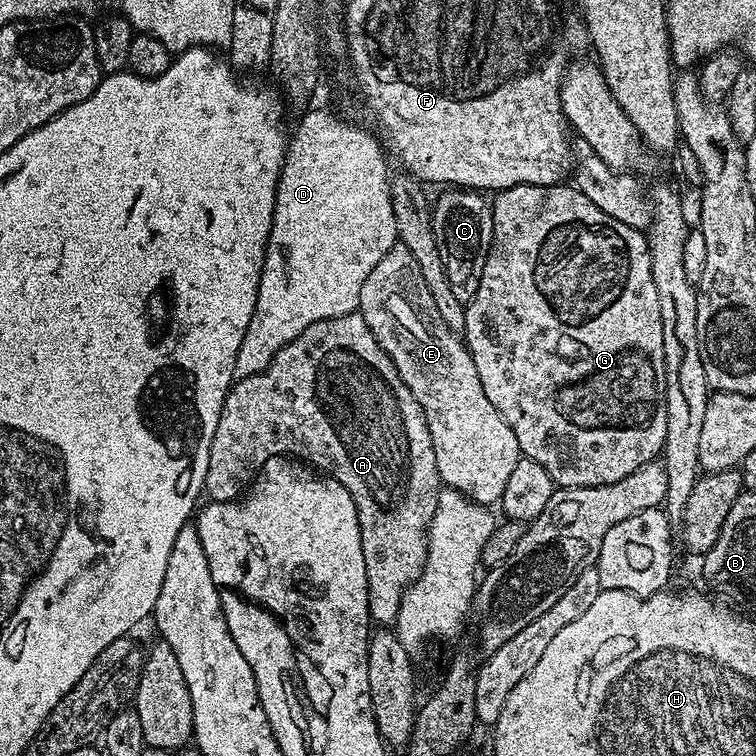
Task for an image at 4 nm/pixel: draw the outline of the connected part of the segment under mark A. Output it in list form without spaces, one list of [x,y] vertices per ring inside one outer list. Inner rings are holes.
[[[359,311],[351,312],[350,314],[342,314],[338,318],[326,318],[322,322],[314,322],[314,326],[306,326],[306,330],[302,330],[302,334],[298,334],[298,338],[294,338],[294,342],[290,342],[286,346],[282,346],[282,350],[278,350],[278,354],[274,354],[274,358],[270,362],[270,366],[266,366],[264,372],[254,374],[250,378],[242,378],[233,383],[232,388],[228,391],[226,402],[222,406],[222,414],[218,418],[218,430],[214,430],[214,438],[210,442],[210,462],[206,470],[206,478],[204,479],[204,492],[207,499],[212,502],[226,502],[227,500],[235,500],[251,485],[255,475],[259,472],[262,465],[272,456],[282,456],[287,454],[289,457],[295,458],[317,470],[321,473],[332,476],[338,482],[342,482],[342,486],[346,486],[346,490],[350,492],[350,498],[354,498],[354,510],[358,510],[358,530],[362,534],[362,558],[366,558],[366,582],[368,583],[368,614],[373,621],[376,620],[377,625],[392,626],[396,623],[396,615],[398,614],[398,606],[404,597],[404,591],[413,584],[422,574],[422,570],[426,566],[426,558],[428,557],[428,527],[434,518],[436,508],[440,504],[440,493],[442,485],[440,475],[438,474],[438,466],[434,462],[434,446],[430,442],[430,430],[426,426],[426,418],[422,414],[422,410],[418,406],[418,402],[414,398],[414,394],[410,394],[410,390],[402,382],[402,378],[396,372],[396,367],[392,364],[392,359],[380,349],[379,342],[374,338],[374,334],[370,330],[370,326],[366,326],[366,322],[361,318]]]

